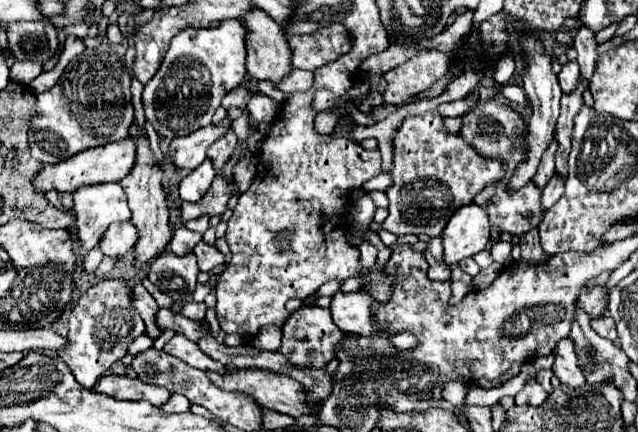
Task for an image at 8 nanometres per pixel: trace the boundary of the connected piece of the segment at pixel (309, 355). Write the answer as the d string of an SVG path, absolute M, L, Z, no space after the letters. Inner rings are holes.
M302 305L298 311L294 311L286 319L286 323L282 325L282 331L284 331L284 337L282 337L282 345L278 351L284 353L294 365L314 367L314 369L326 367L336 357L336 351L344 337L344 333L334 325L330 311L318 305Z

